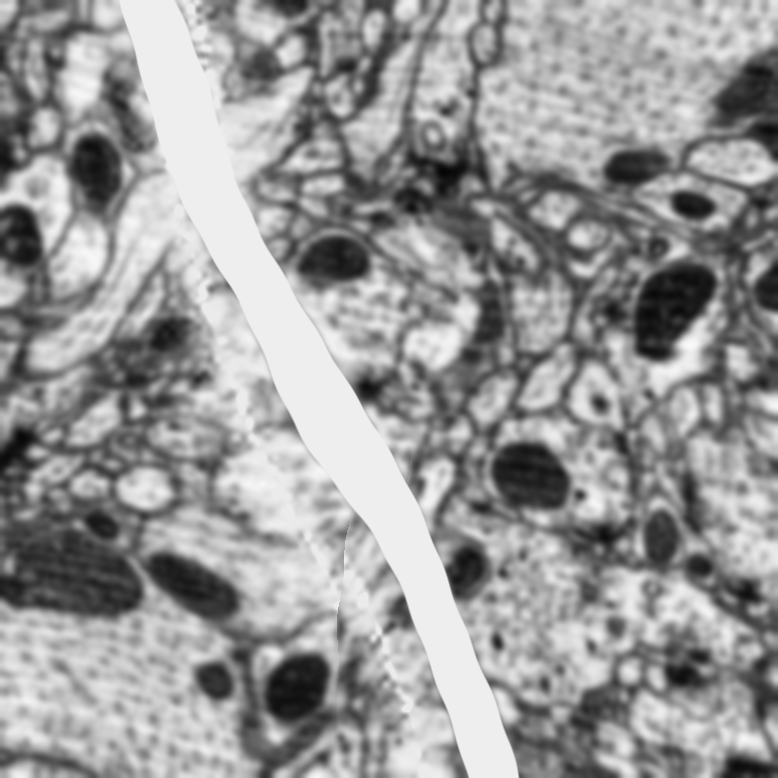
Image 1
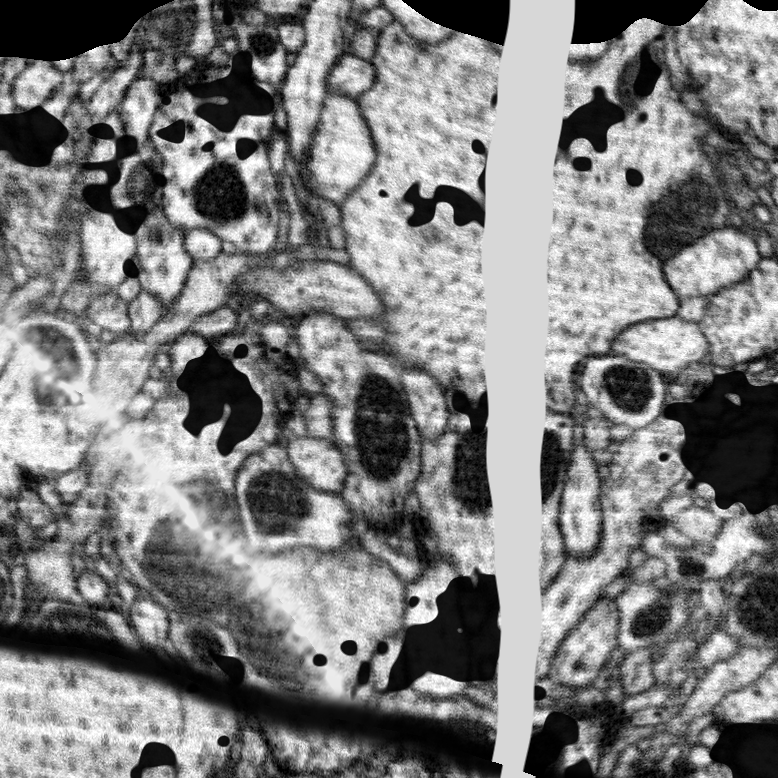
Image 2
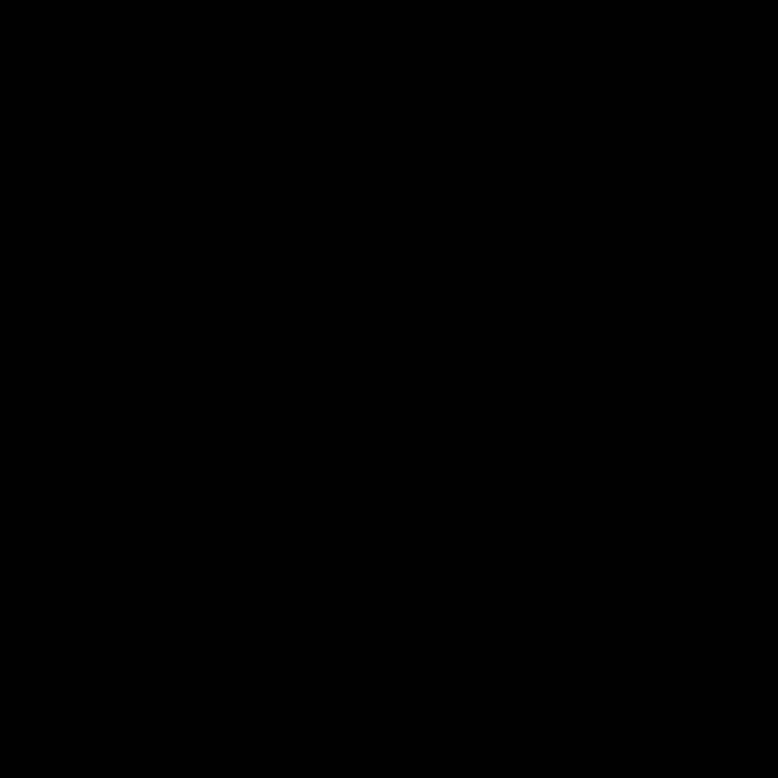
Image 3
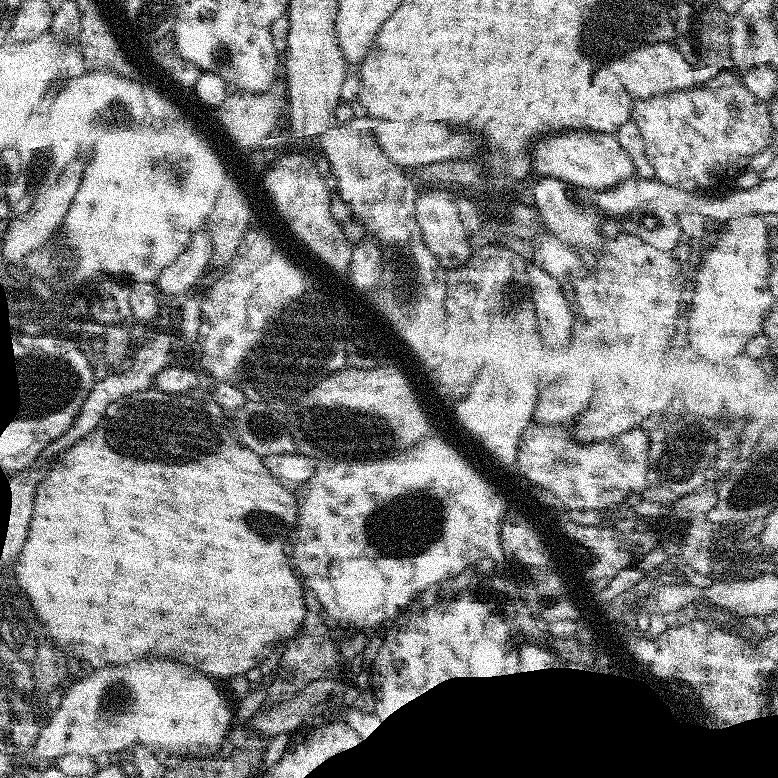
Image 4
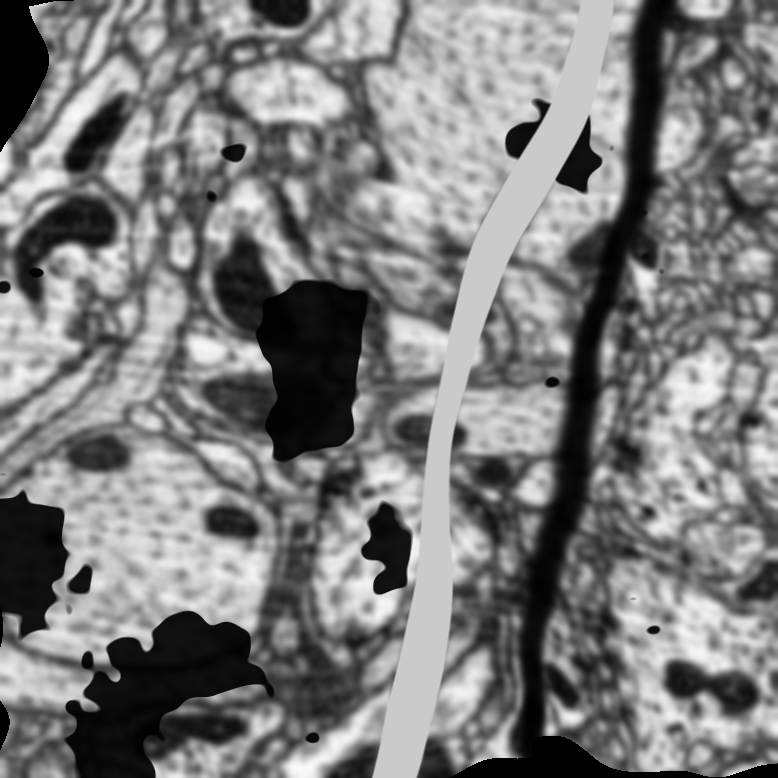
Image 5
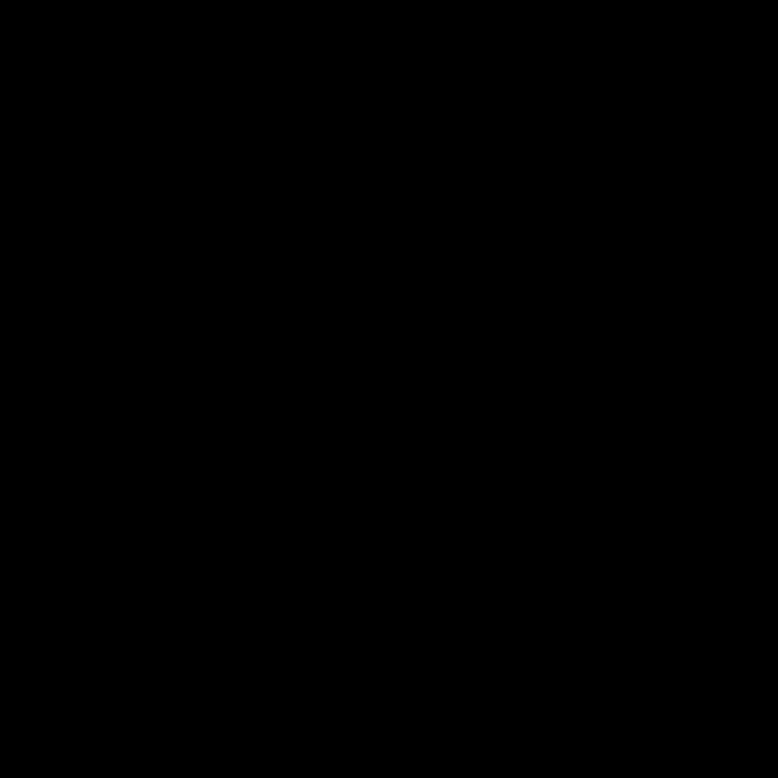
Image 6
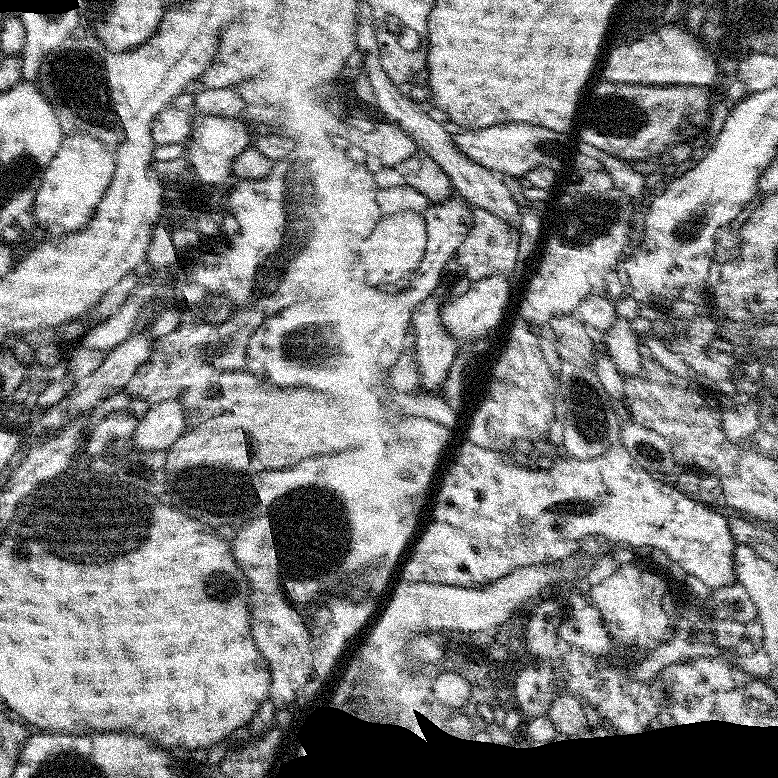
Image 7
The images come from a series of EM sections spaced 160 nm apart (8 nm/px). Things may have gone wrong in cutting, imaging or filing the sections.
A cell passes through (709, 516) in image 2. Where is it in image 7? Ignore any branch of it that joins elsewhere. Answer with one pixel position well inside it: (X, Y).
(571, 332)

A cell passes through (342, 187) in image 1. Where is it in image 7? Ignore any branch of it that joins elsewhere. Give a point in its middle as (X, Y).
(267, 90)

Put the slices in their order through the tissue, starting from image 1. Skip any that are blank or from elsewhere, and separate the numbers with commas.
1, 7, 4, 2, 5

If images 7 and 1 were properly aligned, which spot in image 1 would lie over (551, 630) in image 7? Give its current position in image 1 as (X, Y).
(595, 742)

